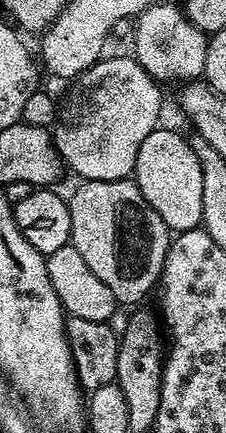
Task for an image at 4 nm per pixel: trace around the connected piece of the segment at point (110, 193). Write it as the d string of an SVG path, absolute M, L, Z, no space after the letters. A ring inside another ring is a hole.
M128 178L119 180L89 180L78 182L72 197L68 201L71 213L71 242L83 261L115 293L118 304L137 303L149 290L158 286L161 270L165 268L165 258L169 252L171 232L169 226L147 205L141 190L137 188L136 182Z

